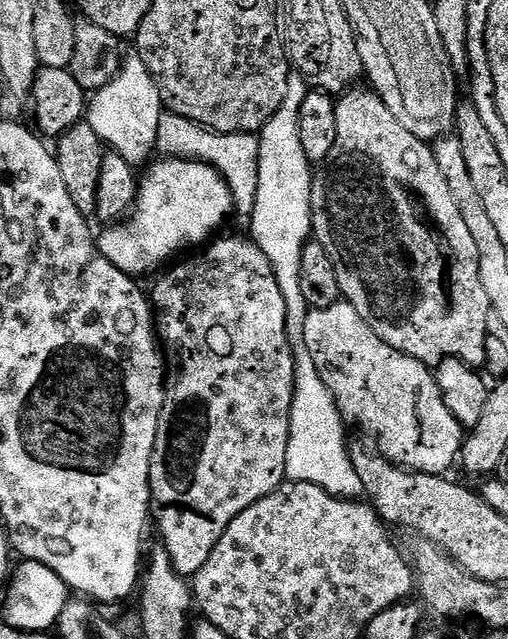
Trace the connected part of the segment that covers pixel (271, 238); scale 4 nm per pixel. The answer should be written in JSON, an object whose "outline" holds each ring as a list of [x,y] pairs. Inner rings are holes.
{"outline":[[[294,71],[287,77],[285,87],[285,100],[281,107],[265,123],[265,127],[259,130],[259,174],[257,175],[257,203],[253,203],[253,211],[249,218],[251,224],[250,240],[269,259],[273,267],[273,275],[277,275],[277,287],[281,287],[281,295],[285,295],[285,311],[287,312],[287,334],[291,340],[291,348],[295,351],[295,398],[291,408],[291,430],[289,431],[289,451],[285,459],[285,471],[287,481],[300,481],[311,483],[321,487],[329,495],[344,499],[359,499],[363,497],[361,478],[351,462],[351,449],[347,445],[347,437],[343,434],[345,418],[340,413],[335,396],[325,387],[321,375],[317,371],[317,363],[313,363],[313,355],[309,355],[309,347],[305,347],[303,336],[305,335],[305,319],[309,312],[309,306],[305,294],[301,292],[301,255],[312,236],[310,191],[313,176],[313,163],[305,155],[305,147],[301,147],[301,103],[305,103],[309,92],[307,78],[302,73]]]}

